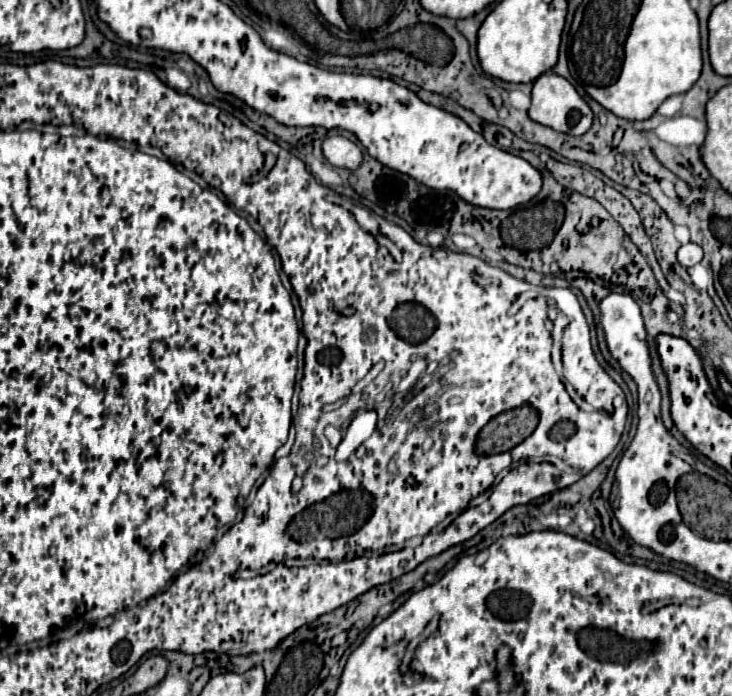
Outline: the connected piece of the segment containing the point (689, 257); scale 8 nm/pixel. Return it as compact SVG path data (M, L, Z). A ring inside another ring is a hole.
M688 242L688 244L684 244L684 246L678 250L678 262L680 262L684 268L694 266L694 264L698 264L700 260L702 260L702 248L700 248L698 244L694 244L694 242Z

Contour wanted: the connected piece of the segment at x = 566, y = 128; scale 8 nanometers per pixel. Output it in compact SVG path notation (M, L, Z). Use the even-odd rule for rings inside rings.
M546 72L534 82L532 106L528 110L528 116L534 122L540 122L556 132L564 132L564 134L572 134L572 136L582 136L584 132L588 132L592 126L592 118L594 118L590 106L576 92L576 88L566 78L554 74L554 72Z

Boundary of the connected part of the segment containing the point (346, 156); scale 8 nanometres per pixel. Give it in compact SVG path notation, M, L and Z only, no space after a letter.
M330 136L322 142L322 150L326 160L332 166L354 170L362 164L362 150L344 136Z

